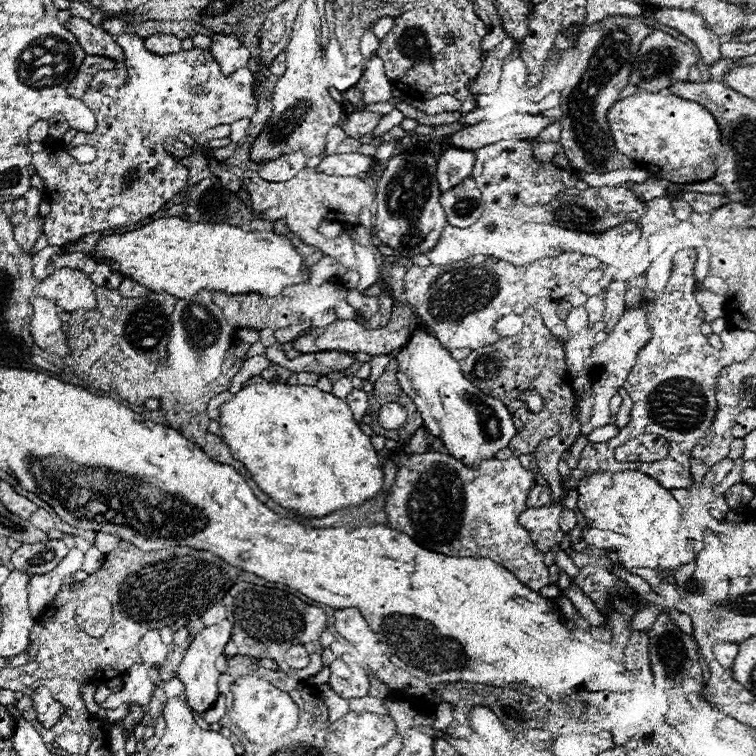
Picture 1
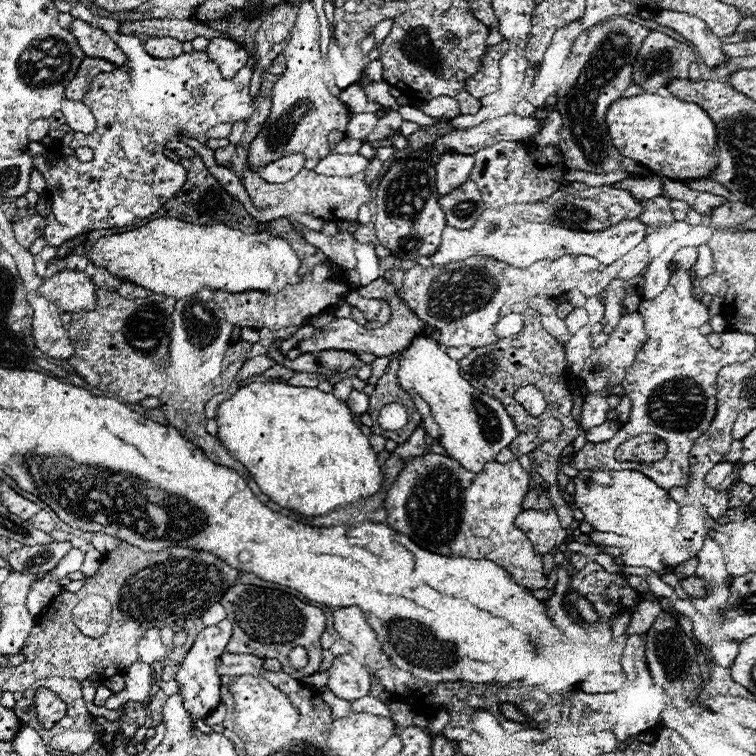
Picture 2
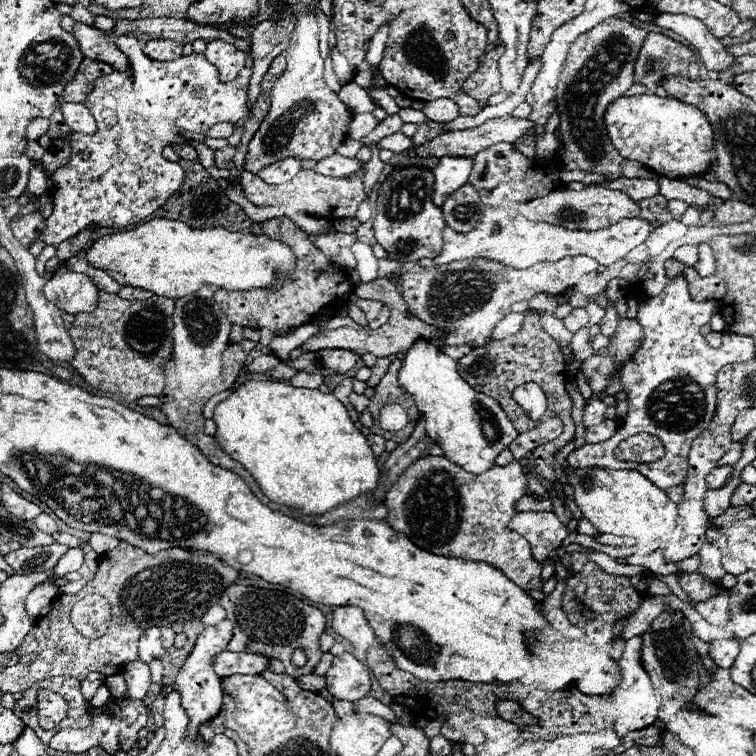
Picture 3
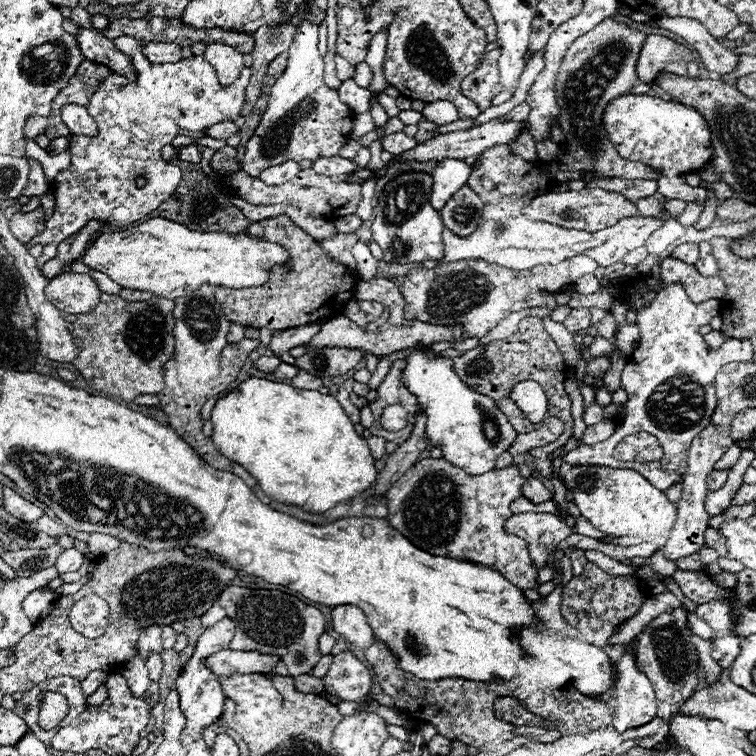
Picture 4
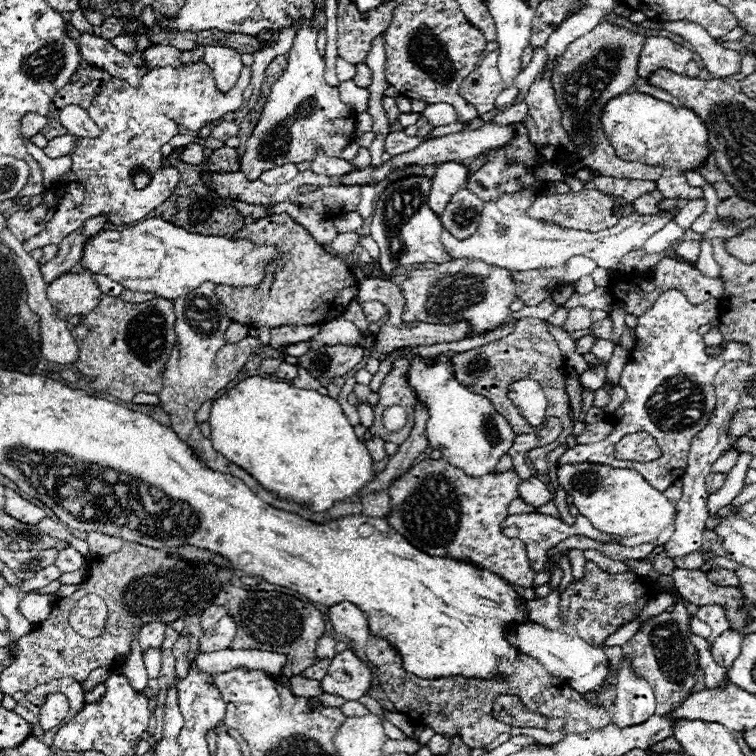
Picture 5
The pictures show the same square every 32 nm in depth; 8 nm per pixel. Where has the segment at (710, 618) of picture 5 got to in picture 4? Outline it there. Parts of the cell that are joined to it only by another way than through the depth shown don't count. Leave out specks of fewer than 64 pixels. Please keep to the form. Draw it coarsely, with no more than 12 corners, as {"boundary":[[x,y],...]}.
{"boundary":[[726,602],[700,604],[696,614],[712,626],[714,632],[730,624]]}

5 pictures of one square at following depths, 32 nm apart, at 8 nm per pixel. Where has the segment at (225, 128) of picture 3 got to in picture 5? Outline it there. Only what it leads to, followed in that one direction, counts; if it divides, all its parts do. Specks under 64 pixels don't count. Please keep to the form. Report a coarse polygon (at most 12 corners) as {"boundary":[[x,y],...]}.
{"boundary":[[222,122],[210,136],[224,142],[238,136],[236,122]]}

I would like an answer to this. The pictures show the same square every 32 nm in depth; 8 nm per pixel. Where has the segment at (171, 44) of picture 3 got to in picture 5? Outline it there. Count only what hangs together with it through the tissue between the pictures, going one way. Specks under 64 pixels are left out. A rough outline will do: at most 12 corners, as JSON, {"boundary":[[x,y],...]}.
{"boundary":[[154,44],[142,54],[148,70],[178,66],[180,50]]}

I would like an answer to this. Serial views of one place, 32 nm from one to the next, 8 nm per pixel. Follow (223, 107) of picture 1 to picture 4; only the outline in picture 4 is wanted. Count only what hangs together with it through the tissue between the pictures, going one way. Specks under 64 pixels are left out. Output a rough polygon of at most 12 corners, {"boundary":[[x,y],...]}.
{"boundary":[[136,38],[138,84],[122,88],[118,124],[140,124],[140,104],[202,132],[238,118],[252,76],[222,88],[202,56],[150,64]]}

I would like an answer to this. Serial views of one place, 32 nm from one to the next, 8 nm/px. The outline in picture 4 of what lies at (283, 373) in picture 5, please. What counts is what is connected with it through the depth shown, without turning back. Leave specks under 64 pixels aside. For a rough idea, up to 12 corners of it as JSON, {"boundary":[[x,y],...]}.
{"boundary":[[282,362],[272,374],[278,379],[292,379],[298,369]]}

